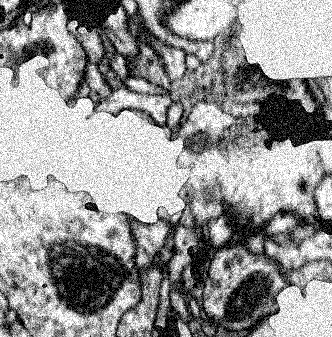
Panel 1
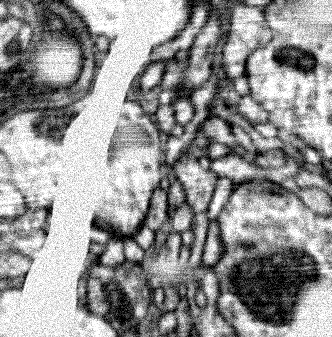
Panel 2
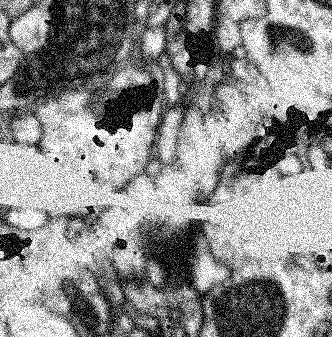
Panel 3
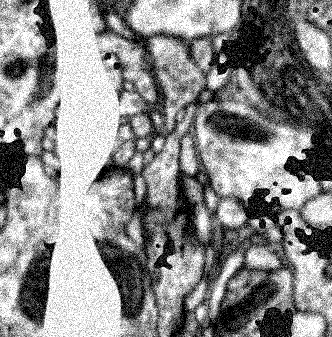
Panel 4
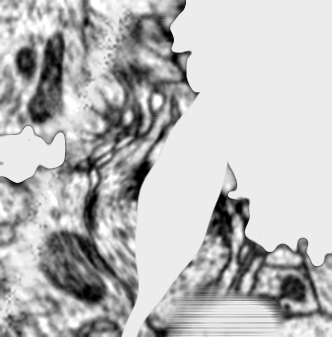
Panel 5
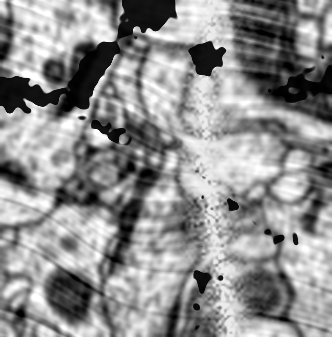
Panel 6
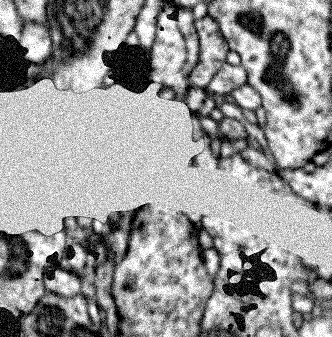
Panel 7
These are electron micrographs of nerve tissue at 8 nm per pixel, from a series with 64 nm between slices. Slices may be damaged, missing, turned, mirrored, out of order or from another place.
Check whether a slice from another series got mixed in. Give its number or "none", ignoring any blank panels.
none

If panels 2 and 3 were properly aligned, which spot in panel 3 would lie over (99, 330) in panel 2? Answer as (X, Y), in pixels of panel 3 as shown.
(61, 327)

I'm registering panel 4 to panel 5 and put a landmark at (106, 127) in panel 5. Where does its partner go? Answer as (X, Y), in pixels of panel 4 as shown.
(146, 125)

